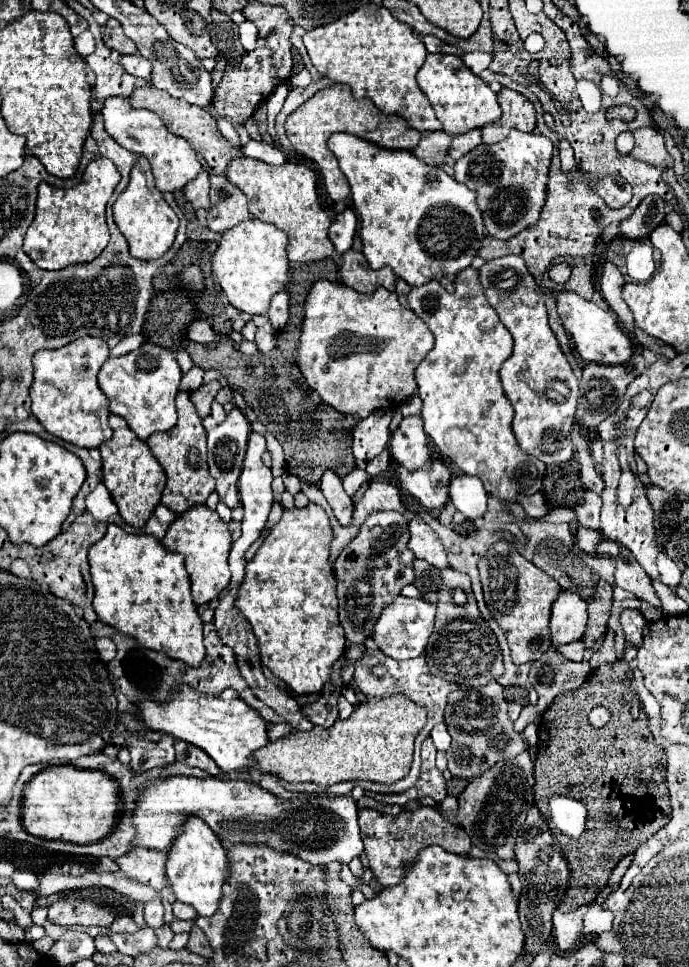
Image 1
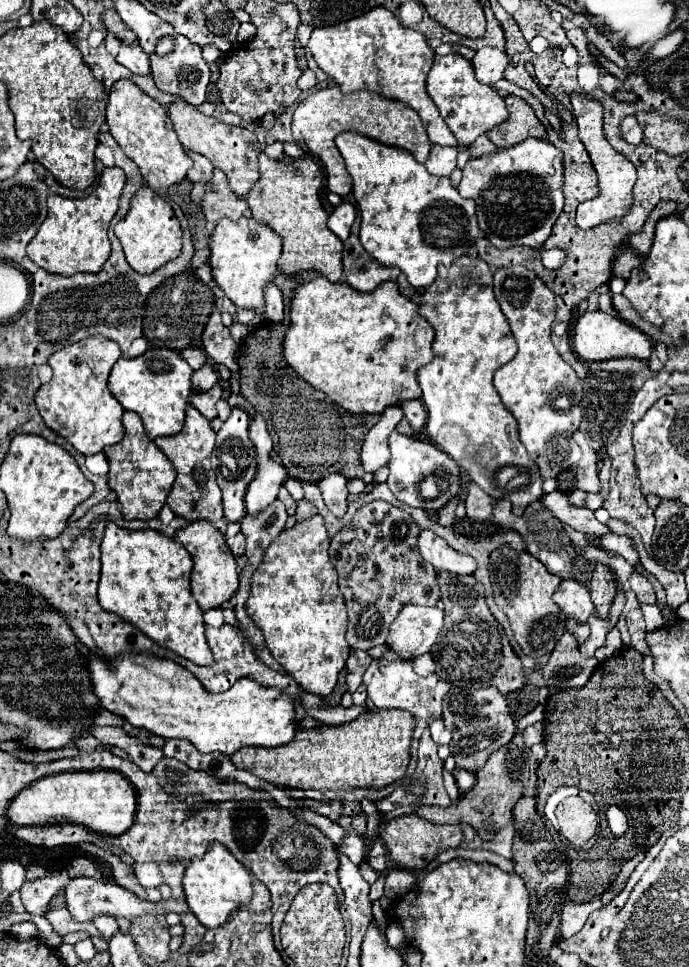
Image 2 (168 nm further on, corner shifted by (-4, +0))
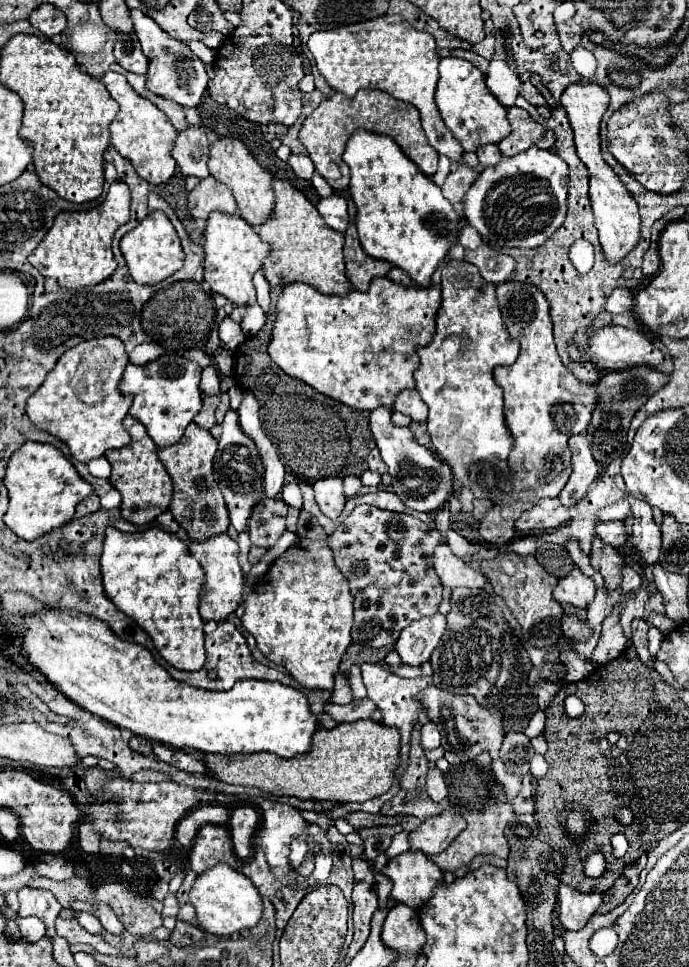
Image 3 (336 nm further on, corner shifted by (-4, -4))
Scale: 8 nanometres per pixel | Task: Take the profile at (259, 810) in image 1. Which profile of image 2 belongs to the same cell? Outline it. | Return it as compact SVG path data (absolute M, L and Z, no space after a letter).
M347 832L343 844L339 844L337 848L339 848L343 854L347 854L353 864L361 864L361 862L363 862L363 836L357 836L357 834Z

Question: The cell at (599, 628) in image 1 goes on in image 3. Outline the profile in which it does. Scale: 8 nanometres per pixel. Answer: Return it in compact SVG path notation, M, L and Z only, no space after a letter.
M593 542L591 550L591 566L603 576L605 590L613 594L621 586L621 568L623 568L623 556L617 552L617 548L605 546L601 542Z

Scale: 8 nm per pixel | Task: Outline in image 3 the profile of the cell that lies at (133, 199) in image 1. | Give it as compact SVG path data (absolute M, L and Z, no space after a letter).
M161 210L149 212L149 216L145 216L145 220L133 232L127 232L121 238L121 252L125 256L129 274L137 284L161 282L167 276L171 276L173 272L177 272L185 260L181 240L177 236L173 224L169 222L169 218Z

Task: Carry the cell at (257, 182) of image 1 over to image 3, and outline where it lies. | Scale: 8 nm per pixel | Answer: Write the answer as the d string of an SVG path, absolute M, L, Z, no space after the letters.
M273 180L273 216L257 228L261 240L271 244L271 254L263 262L263 274L271 286L305 282L323 294L343 296L351 290L343 262L343 234L331 230L321 220L317 208L289 180Z

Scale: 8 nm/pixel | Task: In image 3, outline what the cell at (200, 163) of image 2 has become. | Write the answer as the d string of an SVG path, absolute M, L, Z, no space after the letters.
M189 126L179 132L179 138L173 148L173 158L183 172L183 176L207 178L207 156L209 156L209 140L203 126Z

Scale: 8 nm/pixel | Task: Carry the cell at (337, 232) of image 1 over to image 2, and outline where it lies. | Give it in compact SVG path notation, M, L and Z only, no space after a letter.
M343 200L343 202L333 210L333 214L329 216L327 226L329 226L329 230L331 230L335 236L339 236L341 240L347 240L347 238L349 238L349 228L351 228L353 220L355 220L355 208L353 208L351 202Z

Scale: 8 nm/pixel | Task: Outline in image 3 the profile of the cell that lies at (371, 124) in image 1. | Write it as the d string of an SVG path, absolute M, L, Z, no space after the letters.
M359 90L353 98L347 98L345 94L335 92L331 98L323 100L313 114L309 114L299 130L299 140L307 148L309 158L315 164L317 174L321 174L333 190L347 190L349 188L349 168L339 166L339 158L343 154L343 148L351 134L355 130L369 130L375 134L385 134L391 136L401 150L407 154L409 160L413 160L419 170L427 176L433 176L437 170L437 150L431 148L431 144L425 138L425 132L419 122L419 112L415 106L401 102L387 92L381 90Z

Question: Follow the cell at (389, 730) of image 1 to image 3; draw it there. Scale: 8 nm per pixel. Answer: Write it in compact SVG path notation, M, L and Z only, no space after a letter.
M371 718L339 724L331 730L317 730L313 736L313 750L289 760L271 752L217 756L205 754L205 764L213 774L237 786L255 786L275 796L295 796L301 800L327 800L327 802L365 802L385 794L401 764L399 758L401 736L399 728L373 722Z

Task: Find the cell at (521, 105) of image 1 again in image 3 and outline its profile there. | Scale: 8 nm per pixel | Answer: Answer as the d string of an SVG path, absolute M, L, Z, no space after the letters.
M511 106L507 108L507 118L511 122L511 134L505 136L497 146L503 156L513 156L529 146L539 146L539 148L551 148L555 142L555 134L541 124L537 124L527 110Z

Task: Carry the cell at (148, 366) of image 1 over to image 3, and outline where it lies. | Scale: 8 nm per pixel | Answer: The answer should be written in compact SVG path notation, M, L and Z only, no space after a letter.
M163 354L157 360L143 366L127 364L119 390L125 396L133 398L129 414L147 428L147 434L161 448L179 442L187 424L201 410L199 378L201 378L201 368L195 362L179 354Z

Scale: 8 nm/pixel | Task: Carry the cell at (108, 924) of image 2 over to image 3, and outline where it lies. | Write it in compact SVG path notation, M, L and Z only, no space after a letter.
M79 912L77 914L77 920L79 920L79 924L87 930L87 932L91 932L91 934L101 934L105 928L101 928L101 922L93 916L93 914L87 914L87 912Z

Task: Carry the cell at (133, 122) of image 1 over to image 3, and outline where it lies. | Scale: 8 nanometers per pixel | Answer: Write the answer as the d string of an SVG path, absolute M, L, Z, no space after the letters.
M107 72L103 76L103 80L105 80L105 88L109 90L111 98L119 104L119 112L109 126L111 144L115 146L115 150L121 156L131 160L131 164L135 166L137 174L143 180L147 180L149 184L165 184L175 172L175 160L171 156L171 150L177 140L177 130L169 124L169 118L155 104L141 98L129 86L129 82L123 74Z

